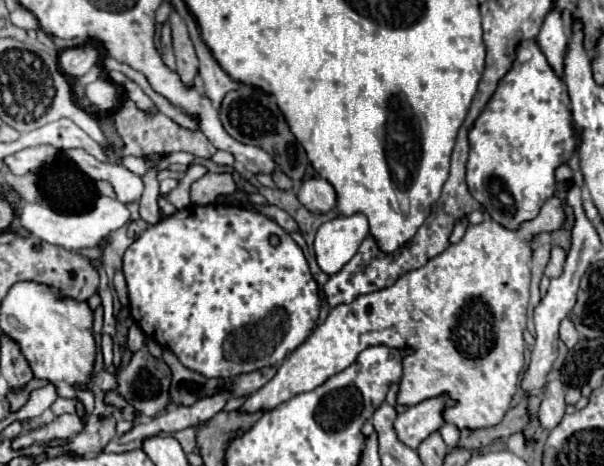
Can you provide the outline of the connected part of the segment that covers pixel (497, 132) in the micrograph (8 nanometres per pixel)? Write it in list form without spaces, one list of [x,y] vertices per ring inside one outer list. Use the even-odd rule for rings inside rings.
[[[524,39],[516,47],[512,69],[500,79],[480,119],[468,131],[468,143],[468,189],[500,225],[518,229],[520,223],[534,219],[544,201],[556,193],[554,171],[576,151],[576,129],[566,83],[552,71],[536,39]]]

